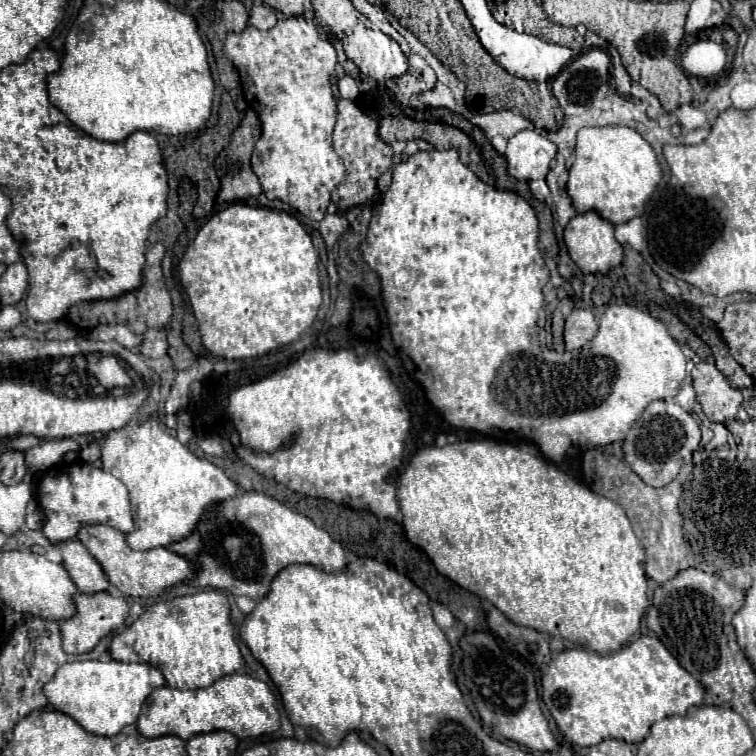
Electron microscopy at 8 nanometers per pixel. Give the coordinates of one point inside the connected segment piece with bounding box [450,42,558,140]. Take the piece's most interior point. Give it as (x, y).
(490, 87)

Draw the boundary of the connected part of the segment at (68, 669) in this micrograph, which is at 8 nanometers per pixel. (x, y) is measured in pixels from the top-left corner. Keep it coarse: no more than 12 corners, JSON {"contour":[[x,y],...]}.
{"contour":[[76,660],[44,694],[86,732],[116,736],[166,686],[148,664]]}

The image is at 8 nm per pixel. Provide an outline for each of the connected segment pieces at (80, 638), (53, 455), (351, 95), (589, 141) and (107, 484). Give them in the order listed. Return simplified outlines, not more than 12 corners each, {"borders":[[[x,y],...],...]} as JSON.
{"borders":[[[110,592],[76,594],[64,620],[66,654],[84,654],[122,628],[128,604]],[[44,440],[24,452],[26,466],[40,474],[64,456],[64,440]],[[354,78],[338,80],[340,96],[356,100],[360,94]],[[628,126],[582,128],[566,190],[622,224],[662,180]],[[102,468],[46,470],[38,502],[54,546],[82,526],[134,530],[126,486]]]}

